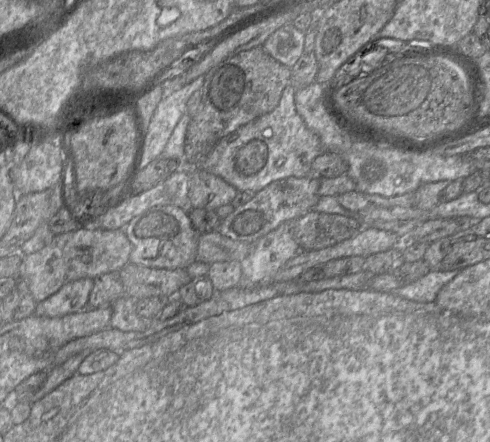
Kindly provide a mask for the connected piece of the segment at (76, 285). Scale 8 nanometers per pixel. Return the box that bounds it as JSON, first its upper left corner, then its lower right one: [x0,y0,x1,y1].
[34,278,94,317]

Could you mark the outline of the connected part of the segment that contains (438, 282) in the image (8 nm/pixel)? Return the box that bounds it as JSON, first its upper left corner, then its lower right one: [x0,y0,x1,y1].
[392,270,460,302]

